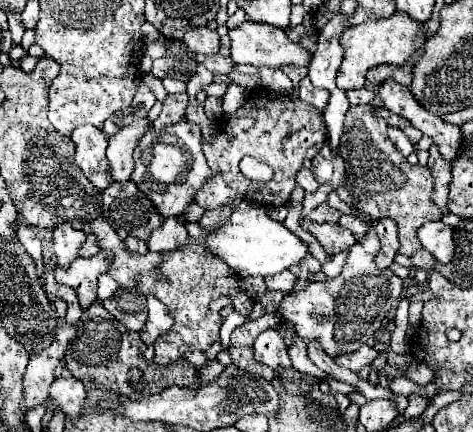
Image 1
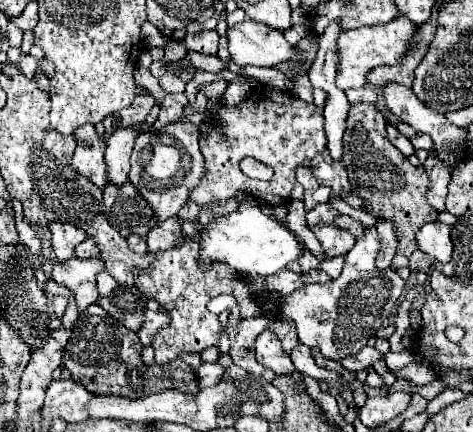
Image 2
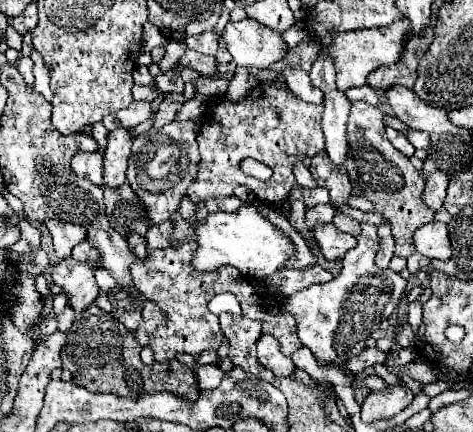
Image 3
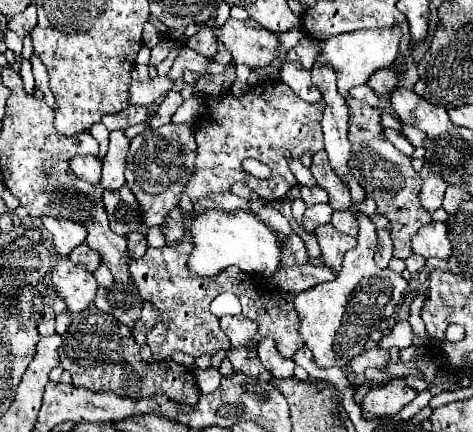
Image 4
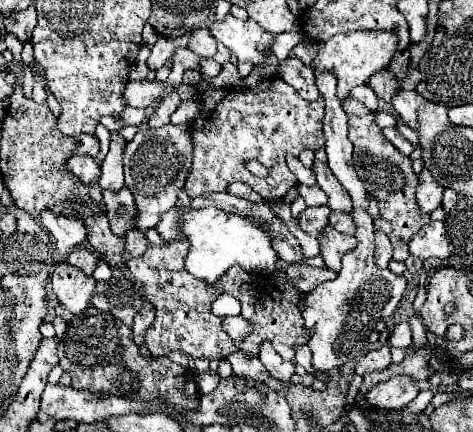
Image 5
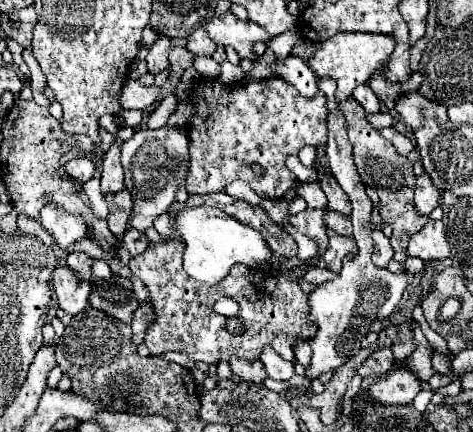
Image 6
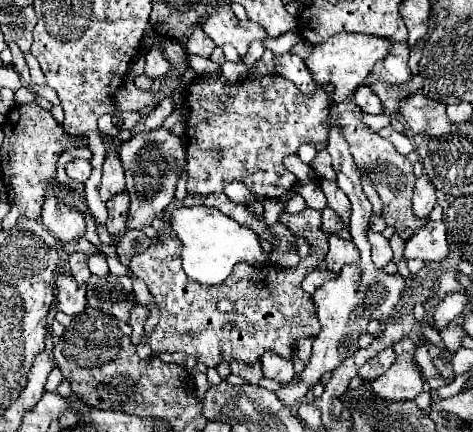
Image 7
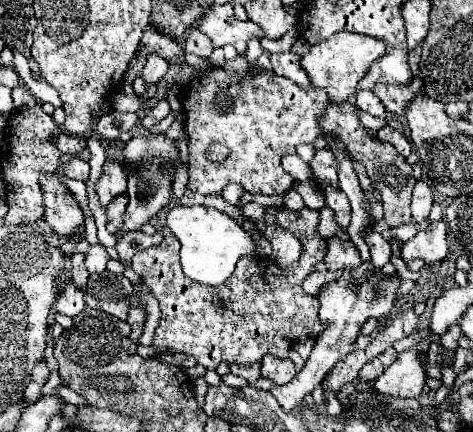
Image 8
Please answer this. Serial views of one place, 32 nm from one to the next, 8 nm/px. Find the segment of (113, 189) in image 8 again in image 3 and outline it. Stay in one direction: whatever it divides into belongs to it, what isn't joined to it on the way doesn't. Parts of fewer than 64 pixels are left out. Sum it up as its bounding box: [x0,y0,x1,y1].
[104,128,134,188]

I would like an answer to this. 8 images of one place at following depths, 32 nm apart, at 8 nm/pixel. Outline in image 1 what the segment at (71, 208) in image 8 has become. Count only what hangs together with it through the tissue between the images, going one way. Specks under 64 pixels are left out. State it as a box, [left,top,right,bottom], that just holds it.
[54,224,86,268]

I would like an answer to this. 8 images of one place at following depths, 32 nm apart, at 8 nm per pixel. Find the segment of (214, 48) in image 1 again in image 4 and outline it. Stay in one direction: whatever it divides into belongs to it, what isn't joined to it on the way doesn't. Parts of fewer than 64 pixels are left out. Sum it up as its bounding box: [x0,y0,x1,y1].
[186,30,218,58]

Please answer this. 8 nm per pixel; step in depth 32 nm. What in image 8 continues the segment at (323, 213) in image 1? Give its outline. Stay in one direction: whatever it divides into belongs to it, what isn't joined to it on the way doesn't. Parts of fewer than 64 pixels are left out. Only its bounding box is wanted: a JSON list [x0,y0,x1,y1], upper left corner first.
[130,206,328,370]

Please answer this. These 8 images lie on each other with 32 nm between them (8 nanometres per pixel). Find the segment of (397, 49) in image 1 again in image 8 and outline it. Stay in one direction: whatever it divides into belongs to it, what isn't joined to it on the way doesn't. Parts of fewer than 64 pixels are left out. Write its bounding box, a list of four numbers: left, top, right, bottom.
[300,32,386,104]

